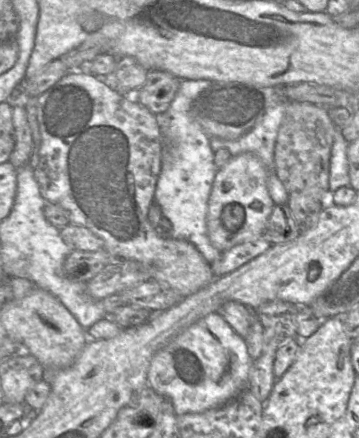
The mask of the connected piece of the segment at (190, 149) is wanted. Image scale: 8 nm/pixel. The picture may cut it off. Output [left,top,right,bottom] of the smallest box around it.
[155,80,221,264]

